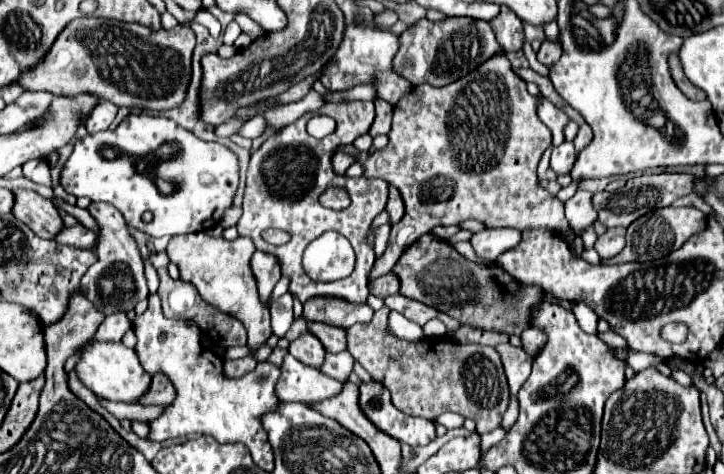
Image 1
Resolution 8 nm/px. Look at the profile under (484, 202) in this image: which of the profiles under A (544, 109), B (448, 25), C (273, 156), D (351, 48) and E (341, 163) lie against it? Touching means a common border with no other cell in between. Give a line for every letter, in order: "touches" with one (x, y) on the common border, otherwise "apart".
A: touches (542, 121)
B: touches (459, 77)
C: touches (378, 178)
D: touches (404, 96)
E: touches (350, 153)

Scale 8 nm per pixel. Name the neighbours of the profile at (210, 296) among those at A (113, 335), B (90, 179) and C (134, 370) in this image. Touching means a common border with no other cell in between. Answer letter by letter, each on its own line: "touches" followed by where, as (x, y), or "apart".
A: apart
B: touches (188, 233)
C: apart

